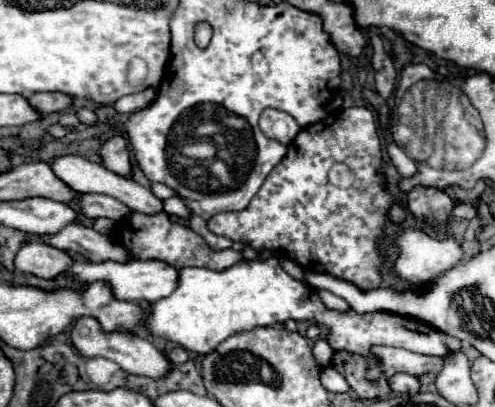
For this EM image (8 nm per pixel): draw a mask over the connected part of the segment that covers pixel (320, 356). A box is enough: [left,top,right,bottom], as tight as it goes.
[313,340,333,368]

